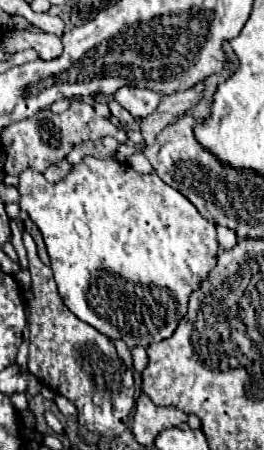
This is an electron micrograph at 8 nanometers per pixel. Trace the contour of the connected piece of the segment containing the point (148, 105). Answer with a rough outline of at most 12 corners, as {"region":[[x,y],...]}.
{"region":[[121,87],[115,101],[135,119],[151,115],[161,95],[151,89]]}

